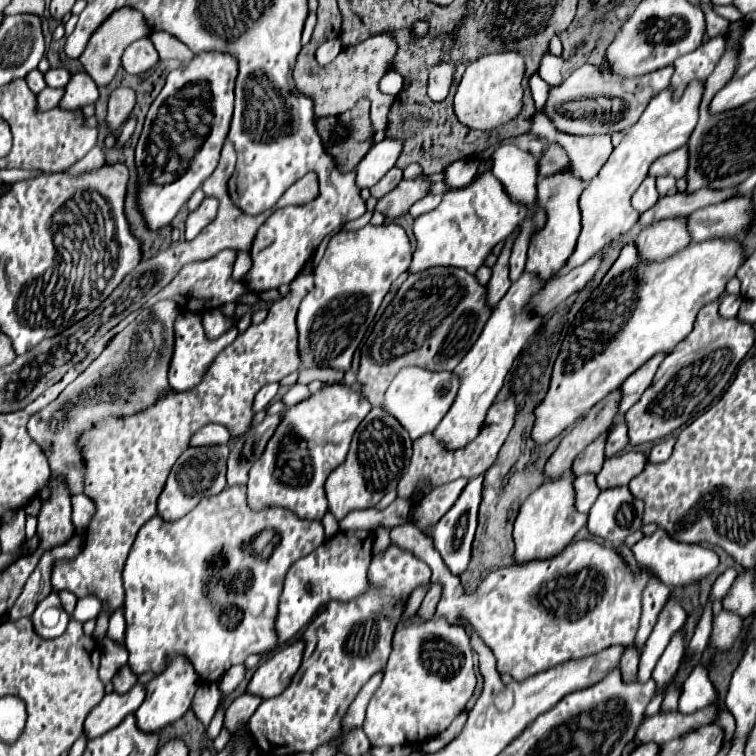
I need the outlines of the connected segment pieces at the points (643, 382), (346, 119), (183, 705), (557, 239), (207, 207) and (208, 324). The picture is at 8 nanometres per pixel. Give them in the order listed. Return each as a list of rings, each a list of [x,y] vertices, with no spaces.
[[[654,356],[654,360],[650,360],[650,364],[646,364],[646,368],[638,368],[638,372],[634,372],[626,380],[626,384],[622,384],[622,402],[620,402],[620,410],[618,410],[618,420],[624,420],[624,414],[628,412],[628,408],[634,406],[640,400],[640,396],[644,394],[644,390],[652,384],[652,378],[664,358],[666,356]]]
[[[360,100],[352,110],[318,118],[318,134],[322,136],[322,142],[326,150],[336,158],[338,168],[342,172],[354,170],[362,156],[372,148],[372,122],[370,122],[370,102]]]
[[[182,656],[174,658],[174,662],[166,668],[166,672],[158,674],[152,682],[146,684],[146,700],[142,702],[142,706],[134,714],[136,726],[140,730],[144,730],[146,734],[152,734],[152,732],[158,732],[164,726],[176,722],[190,708],[192,696],[198,690],[198,686],[200,686],[200,678],[198,678],[198,674],[194,674],[194,668]]]
[[[572,170],[554,174],[550,178],[538,180],[538,204],[546,210],[548,222],[546,228],[538,230],[532,240],[530,240],[530,250],[528,250],[528,262],[526,262],[526,272],[538,274],[542,282],[548,282],[556,276],[558,270],[566,264],[570,254],[576,248],[576,240],[580,234],[580,210],[578,210],[578,198],[584,190],[584,184],[580,178],[572,174]]]
[[[204,198],[204,202],[186,220],[186,240],[196,238],[216,218],[218,204],[220,202],[216,198]]]
[[[215,308],[204,312],[202,324],[208,338],[216,339],[232,327],[234,319],[225,317],[220,309]]]

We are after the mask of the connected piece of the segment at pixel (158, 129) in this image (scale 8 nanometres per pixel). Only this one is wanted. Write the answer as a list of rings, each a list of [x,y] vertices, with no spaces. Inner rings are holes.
[[[206,52],[196,54],[186,66],[176,68],[168,74],[166,84],[158,98],[152,102],[140,142],[136,146],[136,168],[138,168],[138,184],[140,196],[138,206],[148,222],[150,230],[158,230],[168,226],[178,210],[188,202],[198,186],[214,172],[222,144],[228,136],[228,126],[232,120],[232,104],[234,104],[234,80],[238,76],[238,60],[226,52]]]

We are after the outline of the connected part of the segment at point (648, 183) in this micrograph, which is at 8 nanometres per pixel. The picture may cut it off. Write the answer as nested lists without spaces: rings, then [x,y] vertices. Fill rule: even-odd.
[[[648,176],[648,178],[640,184],[640,188],[634,192],[634,196],[632,196],[632,206],[642,214],[642,212],[646,212],[648,208],[652,208],[652,206],[658,202],[658,198],[660,198],[660,194],[658,194],[658,190],[656,190],[656,180]]]

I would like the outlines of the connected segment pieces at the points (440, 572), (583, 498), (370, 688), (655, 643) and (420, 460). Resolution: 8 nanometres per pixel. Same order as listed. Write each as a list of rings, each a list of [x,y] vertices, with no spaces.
[[[414,522],[396,526],[390,538],[432,568],[432,584],[442,586],[442,598],[434,616],[446,618],[454,626],[472,628],[492,650],[496,670],[510,674],[518,682],[546,672],[556,664],[634,642],[642,612],[640,598],[650,574],[640,570],[640,576],[632,576],[618,552],[606,544],[594,540],[570,542],[554,558],[496,568],[480,580],[474,592],[464,592],[460,580],[440,562],[432,540]]]
[[[586,474],[586,476],[578,476],[574,482],[576,488],[576,508],[578,512],[588,512],[594,504],[594,500],[598,498],[600,490],[594,482],[594,474]]]
[[[382,672],[374,674],[374,676],[364,684],[364,688],[358,692],[358,696],[354,698],[354,702],[352,702],[350,708],[348,708],[348,714],[342,718],[342,730],[344,730],[344,732],[348,732],[350,728],[360,728],[360,726],[362,726],[368,700],[372,698],[372,694],[376,692],[376,688],[378,688],[380,682],[382,682]]]
[[[670,596],[664,604],[664,608],[658,614],[658,622],[650,634],[650,638],[646,640],[644,648],[642,648],[642,656],[640,656],[640,670],[638,670],[638,680],[646,682],[652,676],[652,670],[658,662],[658,658],[662,656],[662,652],[666,650],[670,638],[682,628],[682,624],[686,622],[686,612],[684,608],[678,604],[678,600],[674,596]]]
[[[508,398],[504,402],[496,402],[488,410],[486,424],[484,424],[482,432],[478,434],[478,438],[472,440],[472,444],[468,444],[466,448],[452,450],[452,452],[448,452],[438,440],[434,440],[432,434],[426,434],[420,440],[416,440],[410,468],[408,468],[406,476],[400,480],[400,484],[398,484],[398,496],[410,498],[414,494],[414,490],[416,490],[416,482],[420,482],[420,480],[430,480],[434,486],[440,486],[440,484],[446,484],[446,482],[452,482],[452,480],[458,480],[458,478],[474,478],[474,476],[484,474],[494,464],[494,460],[498,456],[498,450],[502,448],[508,432],[512,430],[514,416],[516,416],[514,398]]]

